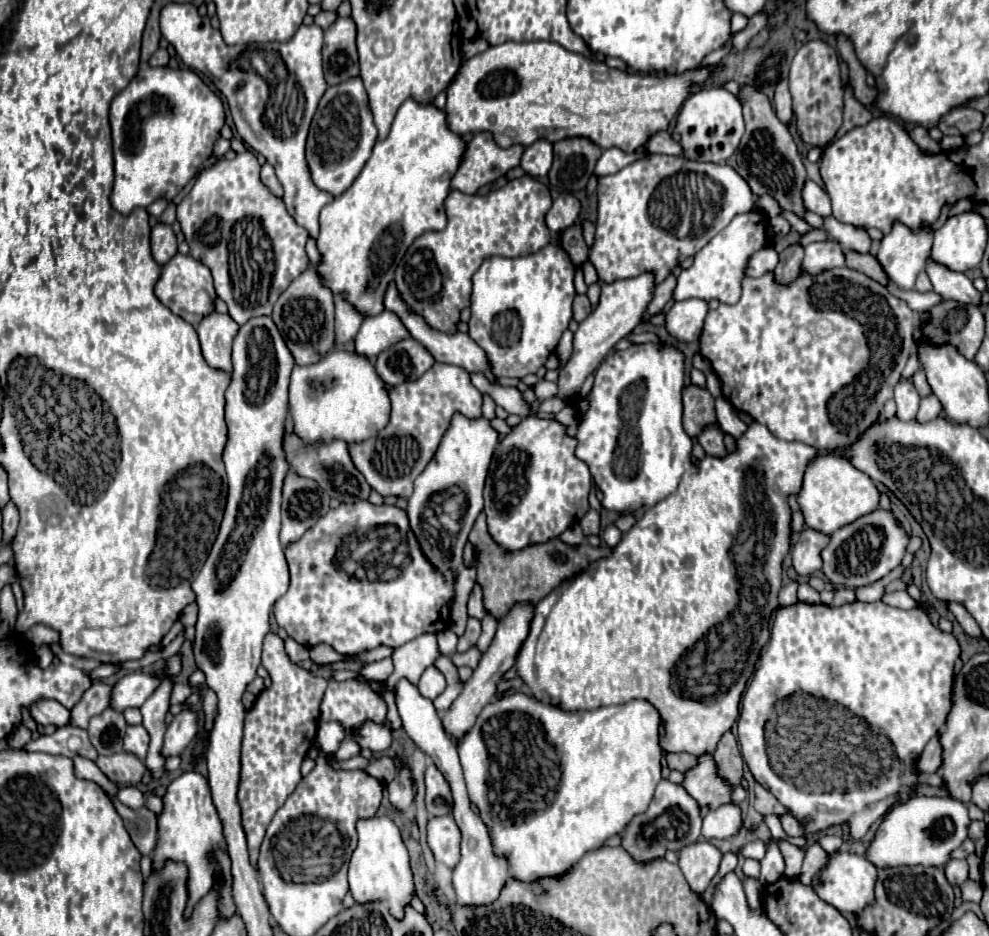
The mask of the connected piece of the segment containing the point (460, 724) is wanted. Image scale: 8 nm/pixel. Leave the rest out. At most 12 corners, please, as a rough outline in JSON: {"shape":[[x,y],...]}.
{"shape":[[532,605],[500,619],[492,645],[442,717],[458,741],[494,701],[528,635]]}

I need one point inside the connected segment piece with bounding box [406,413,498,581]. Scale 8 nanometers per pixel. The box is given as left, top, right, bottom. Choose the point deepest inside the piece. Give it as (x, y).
(462, 460)

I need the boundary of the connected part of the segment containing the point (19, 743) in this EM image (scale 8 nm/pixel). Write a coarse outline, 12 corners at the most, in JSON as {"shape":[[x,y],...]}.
{"shape":[[20,725],[7,738],[11,749],[20,749],[32,732]]}

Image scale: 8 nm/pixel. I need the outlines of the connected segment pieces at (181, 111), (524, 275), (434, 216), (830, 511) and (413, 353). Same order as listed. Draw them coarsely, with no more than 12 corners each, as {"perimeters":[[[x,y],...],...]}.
{"perimeters":[[[142,67],[110,105],[112,207],[174,199],[216,163],[222,99]],[[552,243],[488,257],[470,337],[496,377],[536,373],[572,319],[574,265]],[[414,99],[320,213],[322,285],[364,317],[446,227],[466,143]],[[820,455],[796,493],[832,535],[874,511],[878,489],[842,455]],[[416,339],[376,357],[390,387],[420,379],[434,357]]]}

